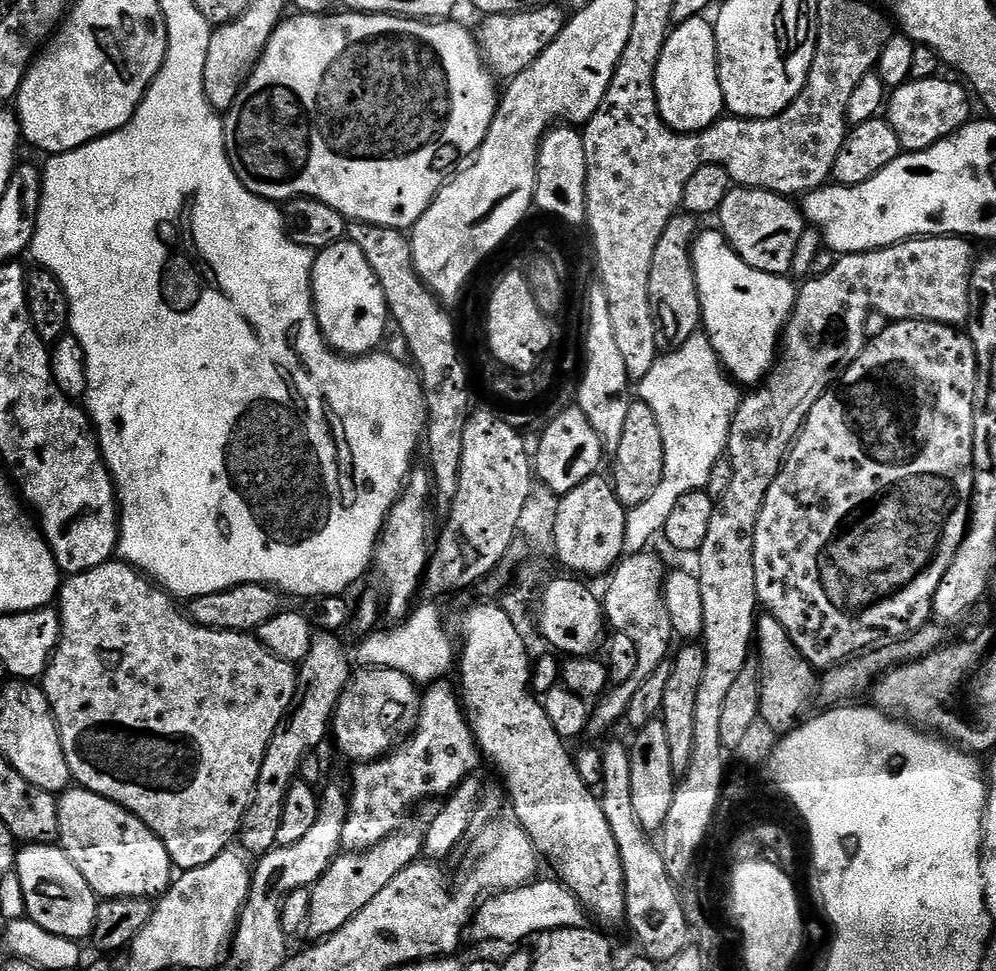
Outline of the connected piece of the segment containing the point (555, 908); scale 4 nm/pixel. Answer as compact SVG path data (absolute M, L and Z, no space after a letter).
M555 878L537 879L512 892L498 892L488 897L476 910L470 925L470 936L476 940L497 940L500 944L516 946L527 936L539 937L546 932L563 928L583 928L590 920L589 913L578 897Z

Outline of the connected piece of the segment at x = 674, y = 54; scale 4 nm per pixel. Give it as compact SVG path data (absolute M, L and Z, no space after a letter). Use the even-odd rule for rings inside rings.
M695 16L669 31L656 67L656 105L660 117L676 132L700 132L725 115L716 61L716 29L711 19Z

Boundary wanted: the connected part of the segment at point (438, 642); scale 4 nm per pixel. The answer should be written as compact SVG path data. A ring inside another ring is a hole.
M434 606L415 607L411 614L397 626L392 629L382 631L382 628L370 632L364 642L359 646L354 660L360 664L361 669L382 668L384 670L394 670L396 673L411 678L416 684L429 684L441 681L444 674L451 668L453 669L456 660L456 646L453 646L450 640L450 634L446 630L441 612Z

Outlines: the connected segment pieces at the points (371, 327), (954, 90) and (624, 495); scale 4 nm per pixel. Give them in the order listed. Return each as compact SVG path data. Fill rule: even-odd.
M347 238L319 249L312 261L312 304L328 347L341 356L367 356L385 343L390 328L382 286L366 262L366 254Z
M943 75L925 80L910 78L902 86L891 89L886 100L886 119L894 134L898 134L901 153L926 150L969 123L973 115L972 104L968 101L969 89L963 83L944 79Z
M634 402L630 410L626 410L626 422L622 426L622 442L614 449L612 460L612 476L610 483L618 502L626 510L646 502L654 490L658 490L658 482L662 482L664 469L664 443L662 430L658 430L658 418L654 418L654 410L643 402Z

